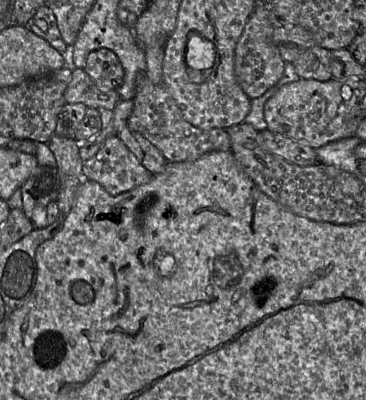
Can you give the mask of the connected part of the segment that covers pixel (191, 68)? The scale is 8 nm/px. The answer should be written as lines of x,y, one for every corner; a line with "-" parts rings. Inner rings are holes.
191,34
185,50
186,72
191,82
197,84
204,77
203,68
213,65
215,59
214,44
200,34

